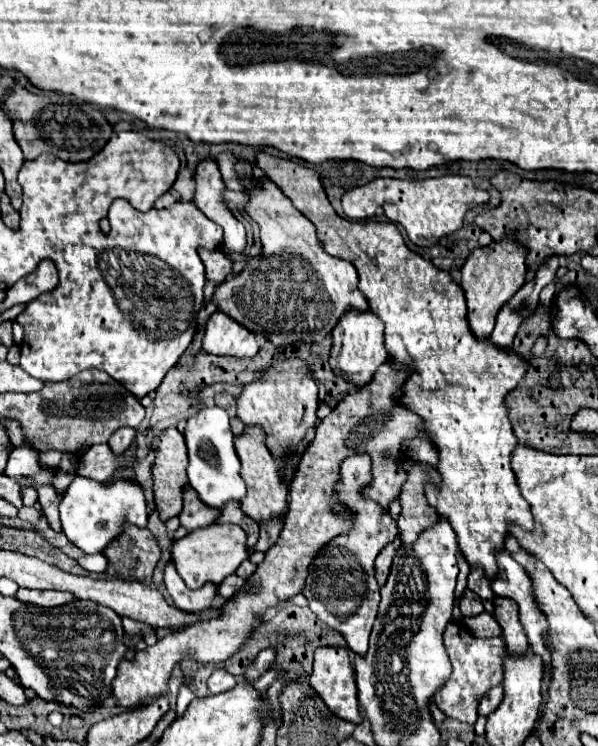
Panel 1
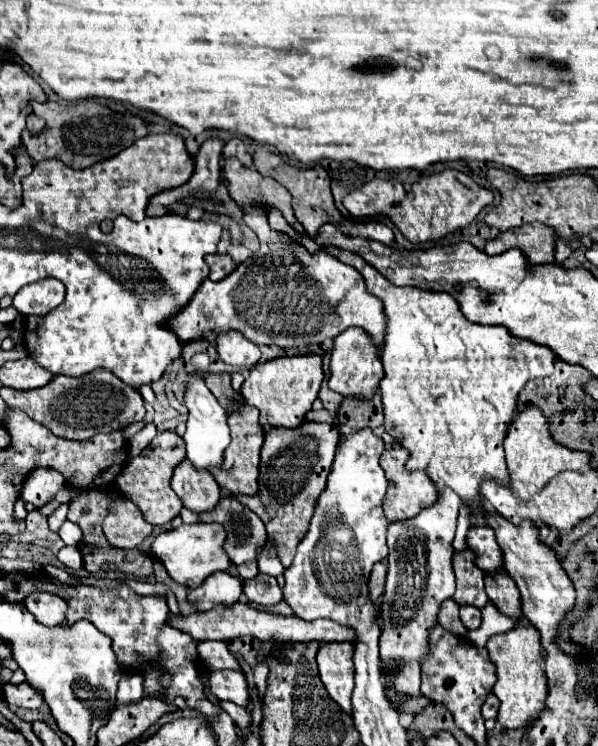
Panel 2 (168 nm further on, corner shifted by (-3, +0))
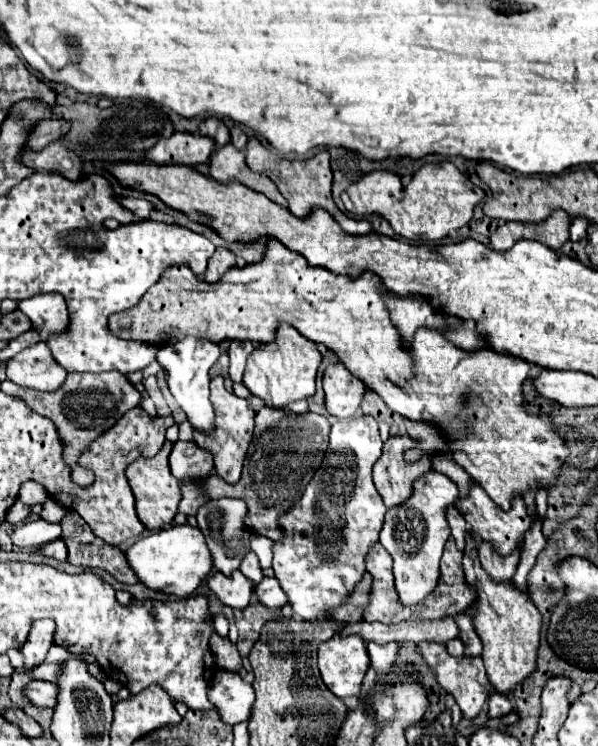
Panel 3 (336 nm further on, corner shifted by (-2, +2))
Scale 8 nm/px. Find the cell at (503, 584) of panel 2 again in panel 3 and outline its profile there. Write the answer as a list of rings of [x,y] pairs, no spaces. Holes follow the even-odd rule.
[[[480,543],[478,553],[480,553],[482,569],[494,581],[508,581],[516,573],[520,553],[512,553],[510,557],[498,557],[498,553],[494,553],[494,549],[490,549],[490,545],[486,545],[486,543]]]

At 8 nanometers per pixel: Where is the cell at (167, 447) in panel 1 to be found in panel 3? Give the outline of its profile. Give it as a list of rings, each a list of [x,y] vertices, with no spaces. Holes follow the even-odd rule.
[[[164,441],[164,447],[150,459],[140,457],[126,469],[128,483],[132,487],[132,493],[136,497],[136,513],[144,521],[146,529],[162,529],[166,523],[172,523],[174,515],[178,513],[180,503],[180,485],[174,481],[170,469],[168,469],[168,457],[172,451],[172,441]]]

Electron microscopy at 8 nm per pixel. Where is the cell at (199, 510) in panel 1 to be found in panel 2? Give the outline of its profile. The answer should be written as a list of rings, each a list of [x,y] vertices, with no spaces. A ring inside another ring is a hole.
[[[183,459],[171,477],[173,491],[181,497],[183,505],[195,513],[211,511],[221,499],[221,489],[209,471],[195,471],[189,459]]]

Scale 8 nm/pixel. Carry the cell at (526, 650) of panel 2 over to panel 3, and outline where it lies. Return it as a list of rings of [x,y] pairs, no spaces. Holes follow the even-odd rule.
[[[468,537],[468,545],[464,551],[464,575],[466,575],[466,583],[476,587],[478,591],[478,599],[474,603],[474,615],[476,615],[474,627],[484,645],[482,659],[486,665],[488,679],[498,693],[508,695],[520,683],[524,683],[536,669],[542,615],[532,603],[528,605],[528,595],[520,593],[512,585],[512,581],[498,583],[490,579],[490,575],[480,567],[478,551],[472,537]]]

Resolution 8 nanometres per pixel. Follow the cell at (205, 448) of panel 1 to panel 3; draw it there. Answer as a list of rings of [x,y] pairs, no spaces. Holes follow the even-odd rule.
[[[186,337],[182,341],[176,341],[174,345],[160,347],[158,357],[156,357],[158,363],[166,369],[170,393],[174,395],[174,399],[178,401],[182,411],[186,413],[192,429],[198,433],[206,433],[206,435],[214,433],[214,407],[210,403],[208,371],[218,361],[218,357],[220,357],[218,345],[214,345],[210,341],[196,339],[196,337]]]

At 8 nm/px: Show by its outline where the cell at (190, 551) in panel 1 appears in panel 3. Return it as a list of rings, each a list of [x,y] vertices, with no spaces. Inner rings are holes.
[[[188,523],[184,525],[172,525],[168,529],[162,529],[158,533],[150,533],[140,537],[128,551],[126,557],[130,559],[130,567],[138,575],[142,583],[146,583],[154,591],[162,591],[168,595],[176,595],[180,599],[190,597],[196,587],[208,577],[208,573],[214,569],[210,549],[206,545],[206,539],[198,527],[192,527]]]

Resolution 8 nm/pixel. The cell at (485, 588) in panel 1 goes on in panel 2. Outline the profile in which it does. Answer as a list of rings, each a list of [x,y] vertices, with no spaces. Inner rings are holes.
[[[455,551],[453,553],[453,567],[455,567],[455,579],[457,589],[453,595],[453,601],[459,607],[473,605],[477,609],[483,609],[487,605],[487,593],[483,585],[483,571],[473,563],[471,551]]]

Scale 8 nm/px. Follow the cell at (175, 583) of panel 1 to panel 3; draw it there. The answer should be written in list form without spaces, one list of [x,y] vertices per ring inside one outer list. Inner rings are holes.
[[[216,571],[208,577],[208,587],[224,605],[232,609],[244,609],[250,603],[254,583],[246,581],[246,577],[242,577],[240,571],[234,571],[228,577]]]

